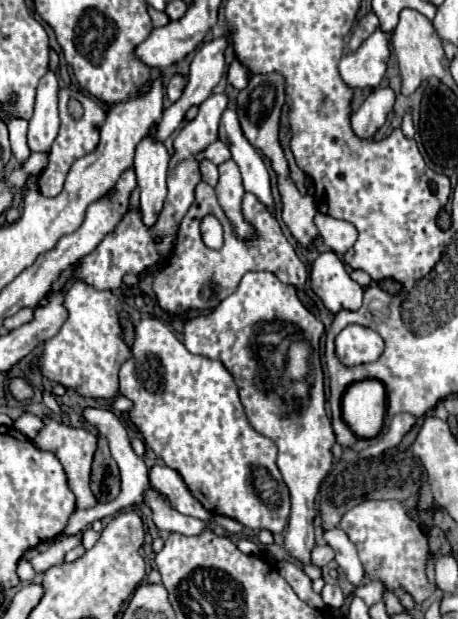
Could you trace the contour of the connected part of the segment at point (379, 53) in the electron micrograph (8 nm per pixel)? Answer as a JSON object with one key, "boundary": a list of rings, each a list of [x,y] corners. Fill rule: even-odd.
{"boundary":[[[376,30],[362,42],[356,52],[340,60],[340,76],[350,88],[376,88],[386,74],[386,60],[390,58],[392,32]]]}

